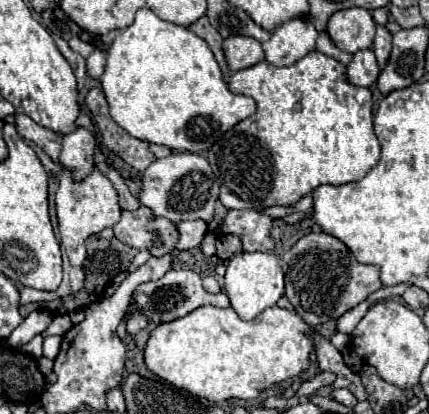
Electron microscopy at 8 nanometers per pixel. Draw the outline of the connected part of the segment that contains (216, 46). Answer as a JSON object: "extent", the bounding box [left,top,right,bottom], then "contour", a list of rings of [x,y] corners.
{"extent":[191,16,231,80],"contour":[[[203,16],[201,20],[197,20],[197,22],[191,26],[191,30],[209,44],[209,48],[211,48],[215,60],[219,62],[219,68],[221,68],[221,72],[223,72],[223,76],[225,76],[225,80],[227,80],[229,74],[231,74],[231,70],[227,68],[227,62],[225,62],[225,56],[223,56],[223,38],[221,38],[221,34],[209,24],[207,16]]]}

